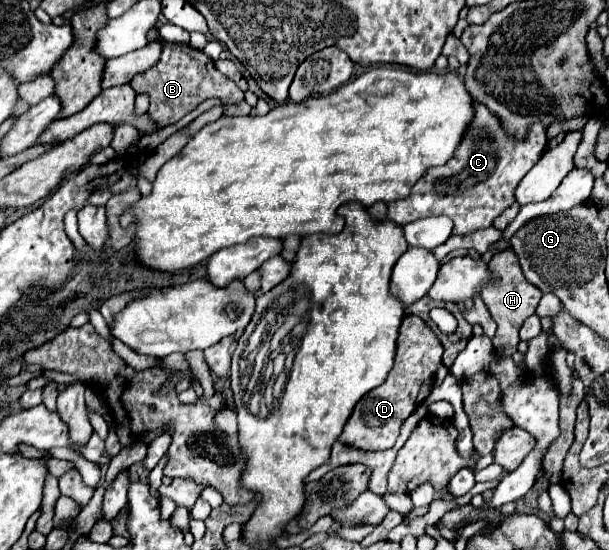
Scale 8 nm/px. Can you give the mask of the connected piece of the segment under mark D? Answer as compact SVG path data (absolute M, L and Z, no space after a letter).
M407 315L399 329L395 365L387 381L375 387L373 391L369 391L355 405L355 411L351 419L347 421L339 441L357 449L365 449L365 451L393 447L399 437L399 429L403 421L411 415L411 411L415 411L415 407L419 407L419 403L423 403L429 397L433 389L435 371L441 365L441 357L443 357L443 345L437 339L437 335L431 331L431 327L423 319Z

